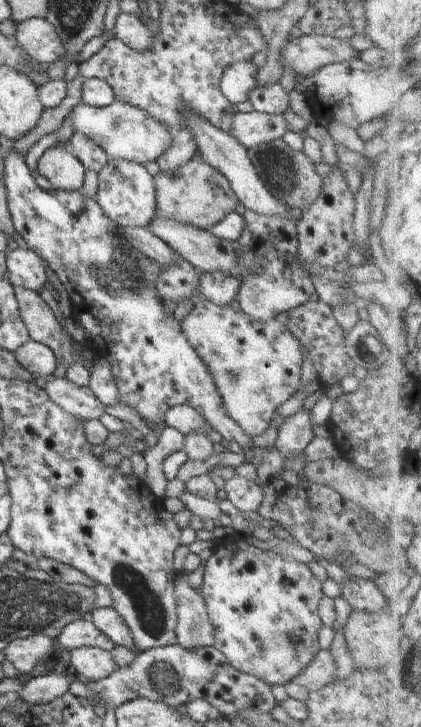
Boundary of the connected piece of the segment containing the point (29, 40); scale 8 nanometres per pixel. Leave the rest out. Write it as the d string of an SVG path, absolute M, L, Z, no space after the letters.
M34 17L27 21L16 23L16 25L17 30L14 36L18 44L33 58L33 62L36 61L40 64L44 64L44 62L55 63L67 54L63 40L54 26L50 24L50 21Z

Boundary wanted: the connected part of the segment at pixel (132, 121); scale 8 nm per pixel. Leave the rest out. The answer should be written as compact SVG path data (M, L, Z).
M114 101L102 108L91 107L84 103L78 103L73 110L72 126L77 133L89 136L111 159L126 159L139 165L148 161L157 161L172 144L172 135L169 126L162 124L152 115L141 108Z

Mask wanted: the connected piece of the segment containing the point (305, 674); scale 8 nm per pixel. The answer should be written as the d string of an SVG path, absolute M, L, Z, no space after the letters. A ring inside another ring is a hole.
M320 649L311 666L294 677L292 682L305 686L309 692L317 691L335 680L336 671L337 666L329 649Z

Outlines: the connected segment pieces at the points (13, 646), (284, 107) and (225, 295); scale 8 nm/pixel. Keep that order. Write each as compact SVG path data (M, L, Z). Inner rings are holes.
M35 634L23 639L14 639L3 648L5 658L16 667L23 678L29 677L33 670L40 669L42 658L54 656L56 642L50 637Z
M280 83L262 88L257 84L248 93L247 99L254 106L254 111L269 115L282 115L290 108L288 95L288 91Z
M196 269L195 272L200 273L201 297L216 303L218 306L229 305L236 298L241 283L238 277L225 275L220 271L207 273Z

